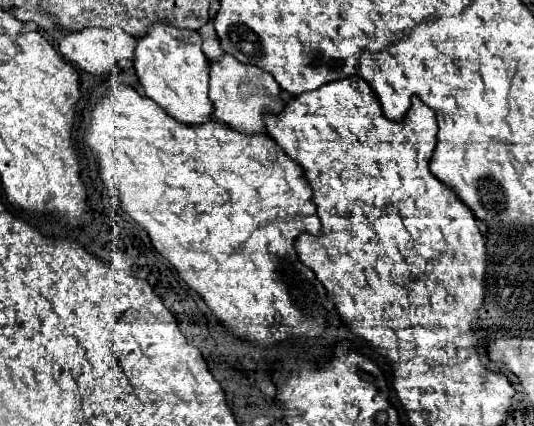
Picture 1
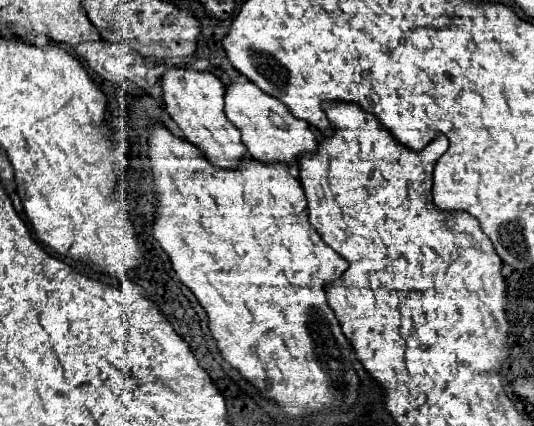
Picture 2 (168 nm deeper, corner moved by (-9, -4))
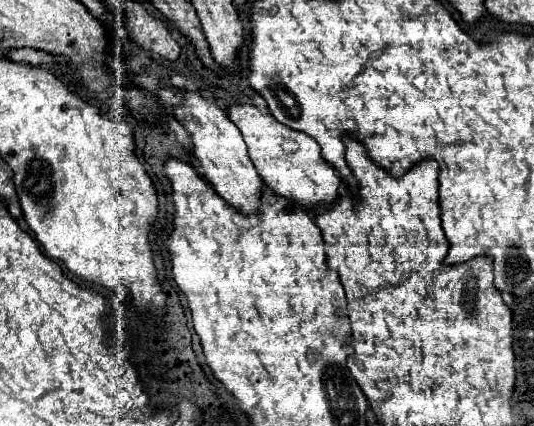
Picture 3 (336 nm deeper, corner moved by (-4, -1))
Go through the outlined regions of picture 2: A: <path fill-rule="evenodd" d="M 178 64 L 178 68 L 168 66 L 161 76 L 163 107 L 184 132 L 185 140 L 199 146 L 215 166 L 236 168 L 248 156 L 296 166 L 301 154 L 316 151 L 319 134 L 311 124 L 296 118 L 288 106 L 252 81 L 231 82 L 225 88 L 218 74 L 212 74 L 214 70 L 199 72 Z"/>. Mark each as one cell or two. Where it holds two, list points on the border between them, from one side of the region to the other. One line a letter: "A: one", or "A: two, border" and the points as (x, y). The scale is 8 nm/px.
A: two, border (225, 88), (223, 113), (239, 132), (240, 139), (248, 155)

